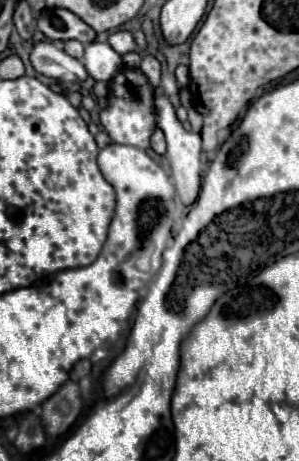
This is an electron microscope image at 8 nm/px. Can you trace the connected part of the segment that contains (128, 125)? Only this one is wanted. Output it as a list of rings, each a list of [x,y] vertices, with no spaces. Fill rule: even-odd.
[[[123,66],[109,82],[107,108],[99,112],[99,122],[109,134],[111,142],[131,144],[147,150],[151,134],[155,132],[155,104],[153,104],[153,86],[139,68]]]

